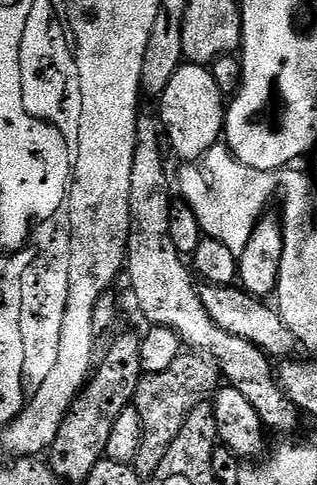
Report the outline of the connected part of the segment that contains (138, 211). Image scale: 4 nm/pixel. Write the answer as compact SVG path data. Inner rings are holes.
M140 114L135 123L133 173L129 173L131 231L127 234L125 276L131 282L131 291L140 309L154 324L170 329L178 338L180 335L188 348L198 352L209 349L209 354L219 362L222 378L253 405L266 428L291 431L295 427L297 408L283 398L278 378L273 374L273 365L267 361L268 352L262 351L248 339L242 339L240 335L231 334L215 322L201 301L199 287L191 284L192 268L183 264L186 263L184 256L180 255L173 237L169 237L169 209L173 202L170 191L171 187L173 191L173 183L167 180L161 127L156 116L151 115Z

